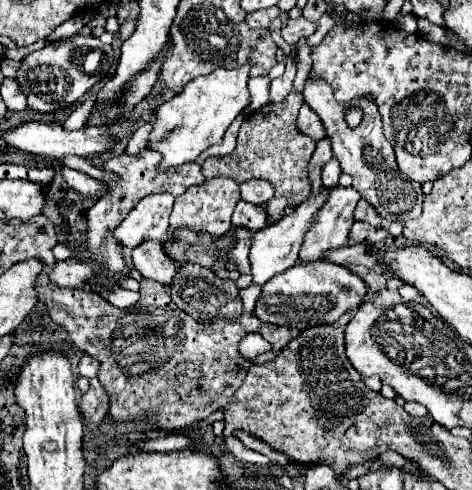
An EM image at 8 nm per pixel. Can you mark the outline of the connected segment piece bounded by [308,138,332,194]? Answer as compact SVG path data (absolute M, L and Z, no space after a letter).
M324 138L318 142L316 146L316 152L312 154L312 160L308 164L308 178L312 182L312 194L320 194L322 190L322 176L320 176L320 170L322 166L332 158L332 146L330 146L330 140Z

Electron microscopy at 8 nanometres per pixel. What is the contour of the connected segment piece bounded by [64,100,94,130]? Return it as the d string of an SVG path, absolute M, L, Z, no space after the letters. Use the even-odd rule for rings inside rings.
M84 100L80 106L76 106L76 110L70 114L70 118L64 122L64 126L68 130L76 130L76 128L82 128L88 120L88 114L92 112L92 106L94 106L94 100Z

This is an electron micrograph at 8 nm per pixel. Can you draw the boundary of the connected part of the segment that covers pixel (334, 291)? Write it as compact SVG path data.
M326 260L300 262L284 270L282 274L276 274L276 278L270 278L262 286L262 294L256 302L254 314L268 324L304 330L308 326L336 322L344 312L360 306L366 298L366 292L368 286L364 284L364 280L340 264L332 264Z

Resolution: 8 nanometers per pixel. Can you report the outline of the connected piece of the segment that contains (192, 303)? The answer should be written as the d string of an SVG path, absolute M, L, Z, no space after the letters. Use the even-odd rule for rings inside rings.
M186 264L178 268L178 274L170 286L172 300L188 316L214 316L214 320L232 322L242 314L242 302L238 300L238 290L232 280L220 280L212 270L198 264Z

